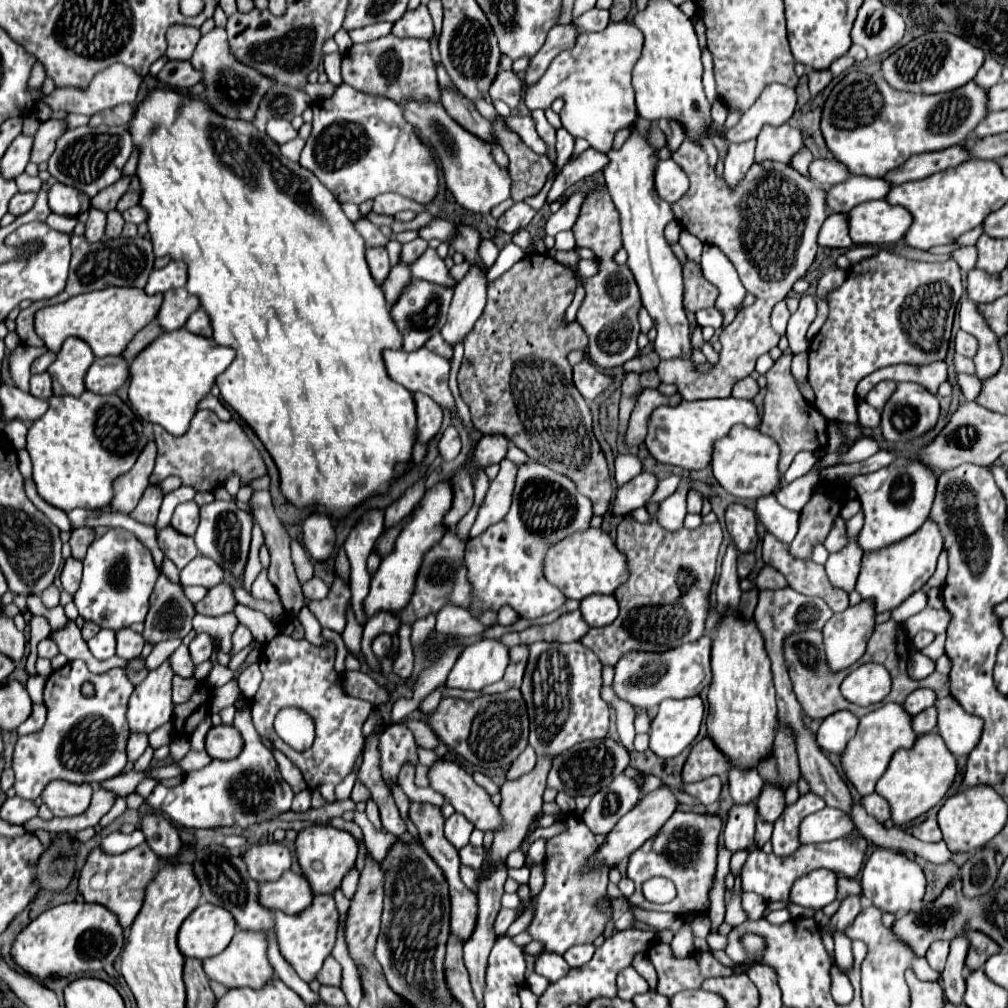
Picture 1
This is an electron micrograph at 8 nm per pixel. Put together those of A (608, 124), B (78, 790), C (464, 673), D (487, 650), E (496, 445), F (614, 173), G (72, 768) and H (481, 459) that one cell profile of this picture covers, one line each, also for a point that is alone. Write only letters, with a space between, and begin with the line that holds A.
A
B
C D
E H
F
G

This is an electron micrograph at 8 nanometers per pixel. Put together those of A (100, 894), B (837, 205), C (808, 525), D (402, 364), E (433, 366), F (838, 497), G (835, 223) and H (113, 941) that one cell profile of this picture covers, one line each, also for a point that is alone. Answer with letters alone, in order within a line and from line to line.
A
B
C F
D E
G
H

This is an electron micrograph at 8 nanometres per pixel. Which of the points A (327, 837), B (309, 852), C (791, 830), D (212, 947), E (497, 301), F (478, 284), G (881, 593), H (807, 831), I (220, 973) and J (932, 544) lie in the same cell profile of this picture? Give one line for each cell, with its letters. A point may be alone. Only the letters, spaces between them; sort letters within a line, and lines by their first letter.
A B
C
D
E
F
G J
H
I

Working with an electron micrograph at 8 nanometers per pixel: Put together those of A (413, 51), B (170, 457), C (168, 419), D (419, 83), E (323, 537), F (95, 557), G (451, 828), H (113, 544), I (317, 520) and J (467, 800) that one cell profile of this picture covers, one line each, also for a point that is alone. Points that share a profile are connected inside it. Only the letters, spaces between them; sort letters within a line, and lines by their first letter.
A D
B
C
E I
F H
G
J

